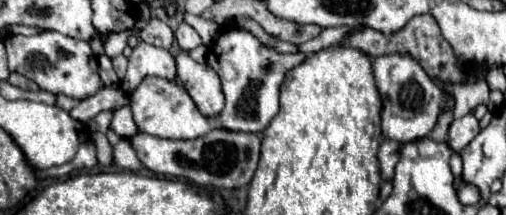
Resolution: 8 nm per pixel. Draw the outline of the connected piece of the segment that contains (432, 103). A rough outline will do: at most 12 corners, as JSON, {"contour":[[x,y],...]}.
{"contour":[[409,55],[373,59],[381,131],[427,137],[441,89]]}

